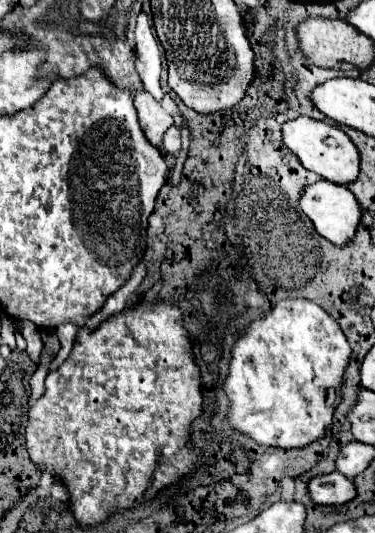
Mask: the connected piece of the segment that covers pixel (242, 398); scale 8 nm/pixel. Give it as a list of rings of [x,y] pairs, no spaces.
[[[298,298],[298,300],[280,300],[280,302],[272,308],[272,312],[270,312],[268,316],[258,318],[258,320],[252,320],[252,322],[240,332],[240,336],[238,336],[234,348],[232,348],[230,372],[228,372],[228,378],[226,378],[226,382],[224,382],[224,392],[226,392],[228,400],[230,400],[230,408],[228,408],[228,414],[226,414],[226,422],[228,422],[228,426],[234,428],[234,430],[238,430],[240,434],[246,434],[246,436],[254,438],[254,442],[258,442],[258,444],[262,444],[262,446],[276,446],[276,448],[304,448],[304,446],[308,446],[310,442],[318,440],[318,438],[324,434],[324,428],[332,422],[334,408],[338,406],[338,400],[330,400],[330,402],[326,400],[328,390],[332,388],[332,390],[338,392],[338,388],[340,388],[340,384],[342,384],[344,368],[346,368],[348,358],[350,358],[350,352],[352,352],[352,350],[350,350],[350,344],[348,344],[346,336],[342,334],[338,322],[336,322],[336,320],[322,308],[322,306],[318,306],[318,304],[312,302],[312,300],[302,300],[302,298]]]

